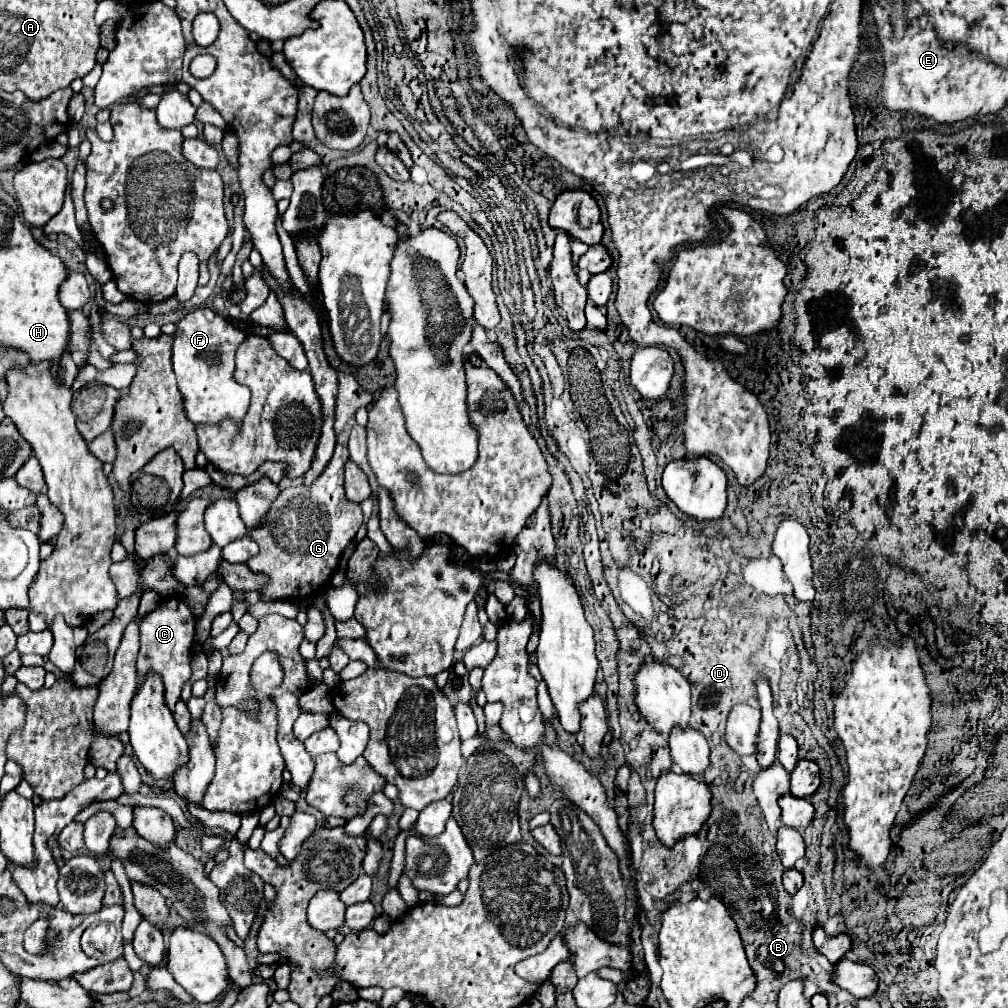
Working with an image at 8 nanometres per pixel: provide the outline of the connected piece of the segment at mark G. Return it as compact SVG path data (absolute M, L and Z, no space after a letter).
M337 443L333 459L321 477L311 487L307 487L305 493L297 493L297 487L283 489L271 505L271 511L267 513L261 527L251 531L251 537L259 545L259 555L251 557L247 565L253 571L263 571L271 577L267 587L261 591L263 601L311 599L337 569L343 549L363 523L361 505L345 497L343 465L347 461L347 447Z

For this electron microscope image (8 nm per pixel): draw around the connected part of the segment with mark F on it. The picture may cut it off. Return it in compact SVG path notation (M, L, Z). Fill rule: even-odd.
M195 309L177 323L177 333L173 341L173 371L177 375L179 391L185 401L185 415L193 423L219 425L225 419L231 419L235 425L241 425L251 391L245 385L239 385L233 377L235 373L235 351L245 339L245 333L225 321L211 309Z

